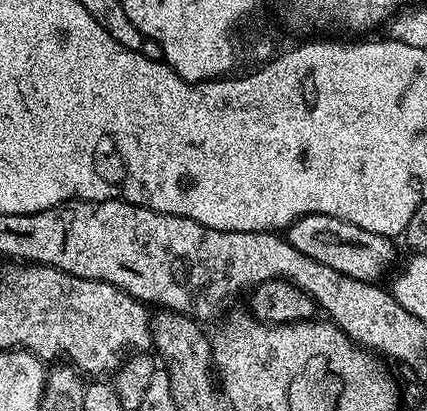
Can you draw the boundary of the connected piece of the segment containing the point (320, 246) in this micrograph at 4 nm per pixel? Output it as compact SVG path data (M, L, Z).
M299 215L288 227L287 238L291 245L295 245L295 249L299 249L299 253L307 253L307 257L356 279L380 280L385 267L391 266L397 259L394 240L390 236L367 233L365 227L351 225L330 215Z

